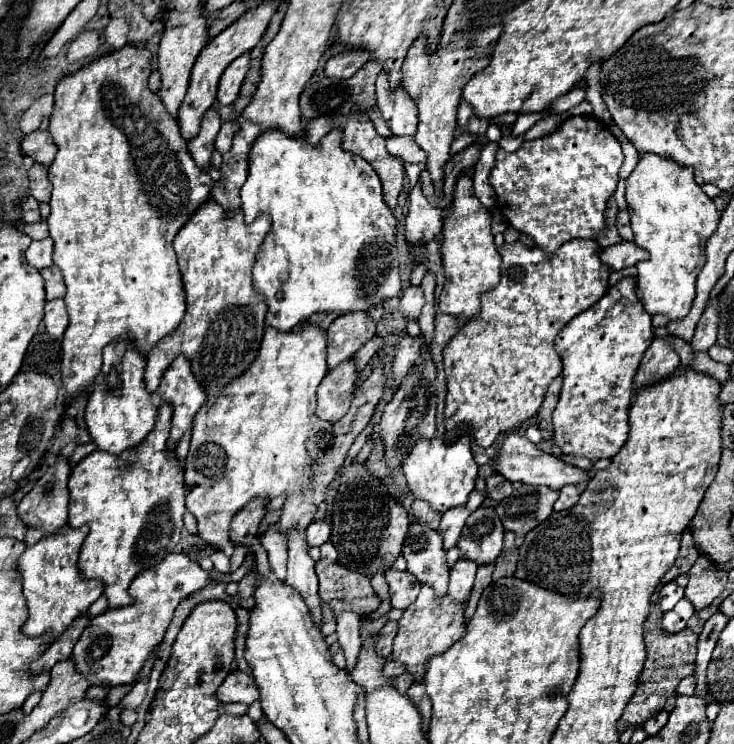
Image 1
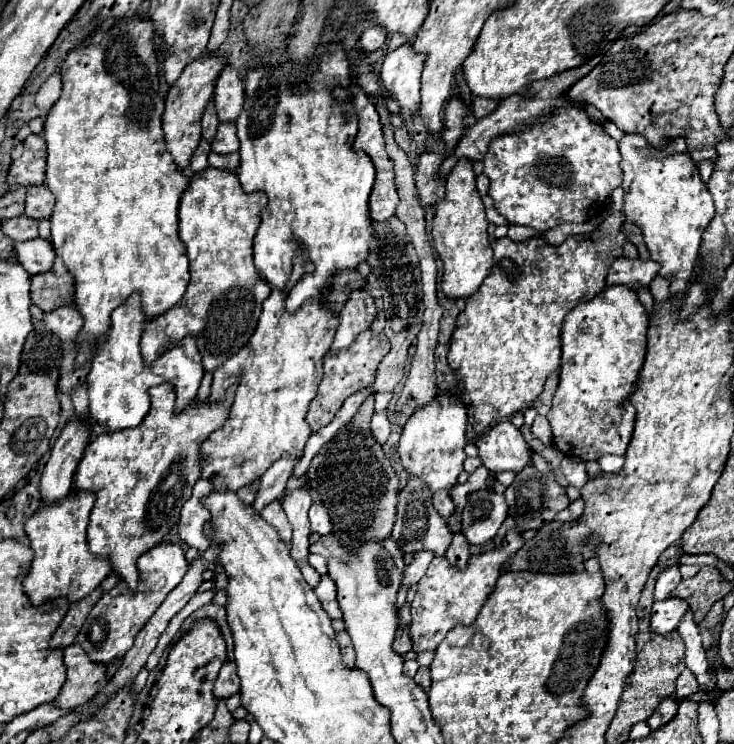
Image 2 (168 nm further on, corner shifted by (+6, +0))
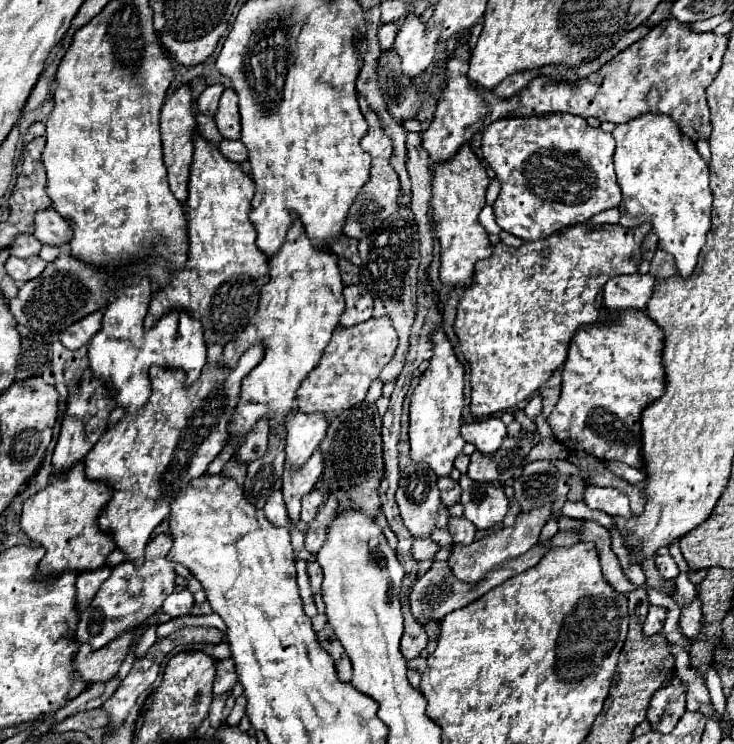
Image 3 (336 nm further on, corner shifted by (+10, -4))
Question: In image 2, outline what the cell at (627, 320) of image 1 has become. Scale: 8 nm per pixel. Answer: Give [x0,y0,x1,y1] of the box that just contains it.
[546,285,648,461]

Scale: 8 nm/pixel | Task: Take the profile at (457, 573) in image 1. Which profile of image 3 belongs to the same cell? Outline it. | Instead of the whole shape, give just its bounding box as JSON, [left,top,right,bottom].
[448,517,476,545]

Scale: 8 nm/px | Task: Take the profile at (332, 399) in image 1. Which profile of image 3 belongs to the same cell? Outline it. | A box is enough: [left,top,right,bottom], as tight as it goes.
[298,317,398,419]

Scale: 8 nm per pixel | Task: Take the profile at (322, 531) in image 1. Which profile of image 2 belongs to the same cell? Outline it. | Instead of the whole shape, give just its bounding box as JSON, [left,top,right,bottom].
[310,503,332,537]

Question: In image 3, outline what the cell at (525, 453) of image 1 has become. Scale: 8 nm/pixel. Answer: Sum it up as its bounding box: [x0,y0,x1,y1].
[460,417,506,455]

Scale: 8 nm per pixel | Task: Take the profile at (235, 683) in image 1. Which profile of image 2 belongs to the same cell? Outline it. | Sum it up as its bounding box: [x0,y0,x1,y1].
[214,661,240,699]

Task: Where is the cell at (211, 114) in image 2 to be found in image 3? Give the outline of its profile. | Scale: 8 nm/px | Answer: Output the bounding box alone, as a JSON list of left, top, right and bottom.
[198,85,224,115]

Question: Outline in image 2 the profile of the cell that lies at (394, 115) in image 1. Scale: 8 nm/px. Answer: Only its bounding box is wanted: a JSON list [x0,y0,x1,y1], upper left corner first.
[378,45,424,121]

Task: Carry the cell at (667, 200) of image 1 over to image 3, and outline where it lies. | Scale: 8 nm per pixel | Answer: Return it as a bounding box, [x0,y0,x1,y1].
[612,113,712,275]

